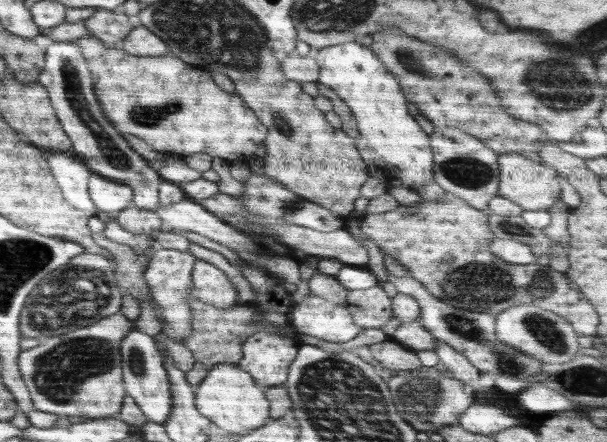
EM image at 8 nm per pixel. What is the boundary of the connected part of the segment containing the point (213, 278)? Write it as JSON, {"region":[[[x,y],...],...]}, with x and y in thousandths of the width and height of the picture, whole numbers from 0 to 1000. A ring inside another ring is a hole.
{"region":[[[325,586],[315,629],[320,670],[326,681],[369,701],[392,690],[392,665],[376,624],[354,600]]]}

